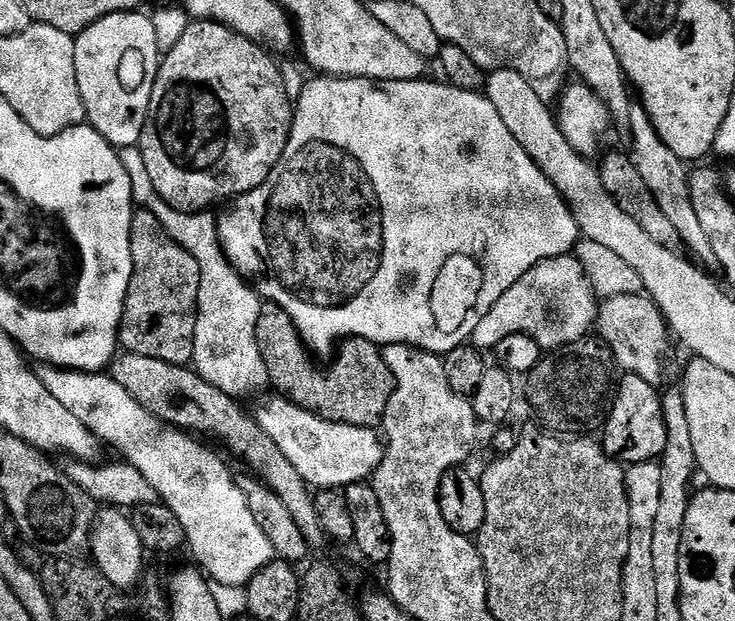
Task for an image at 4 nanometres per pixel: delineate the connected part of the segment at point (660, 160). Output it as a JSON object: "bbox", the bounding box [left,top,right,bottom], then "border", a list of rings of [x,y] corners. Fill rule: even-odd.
{"bbox":[630,102,716,265],"border":[[[636,102],[632,105],[632,109],[630,110],[630,135],[632,135],[630,155],[632,161],[636,163],[638,174],[642,174],[643,180],[646,181],[646,186],[650,186],[650,194],[654,194],[654,202],[658,202],[662,214],[666,214],[666,219],[678,230],[681,245],[683,245],[685,249],[689,248],[687,251],[691,253],[701,265],[715,265],[716,255],[714,254],[714,246],[710,246],[710,238],[706,238],[706,226],[702,226],[701,220],[698,219],[698,213],[694,211],[694,202],[690,198],[689,165],[685,163],[685,161],[680,160],[678,154],[674,154],[674,150],[670,150],[670,146],[666,146],[666,142],[662,142],[658,130],[654,130],[652,119],[648,117],[648,112],[644,108],[643,103]]]}

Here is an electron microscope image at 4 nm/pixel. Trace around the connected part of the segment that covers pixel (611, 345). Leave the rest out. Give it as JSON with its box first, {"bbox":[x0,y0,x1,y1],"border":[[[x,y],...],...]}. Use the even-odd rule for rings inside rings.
{"bbox":[596,294,670,385],"border":[[[622,294],[622,298],[610,298],[599,305],[596,313],[596,328],[603,347],[612,351],[617,369],[627,375],[637,376],[646,382],[663,385],[664,367],[668,364],[668,340],[670,333],[660,307],[647,294],[631,296]]]}

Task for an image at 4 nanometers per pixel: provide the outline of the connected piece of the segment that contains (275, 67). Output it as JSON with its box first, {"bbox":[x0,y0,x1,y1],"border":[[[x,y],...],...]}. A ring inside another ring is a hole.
{"bbox":[138,19,294,212],"border":[[[193,19],[188,25],[186,34],[178,41],[174,50],[163,53],[158,78],[154,82],[154,94],[150,98],[150,110],[146,118],[146,126],[142,130],[142,138],[138,145],[142,158],[146,158],[146,171],[150,173],[150,182],[154,182],[154,190],[158,190],[160,197],[170,207],[179,212],[202,212],[211,209],[211,204],[220,204],[223,200],[231,201],[254,191],[274,170],[276,163],[282,158],[286,150],[286,142],[290,138],[294,102],[286,94],[284,79],[280,73],[281,65],[275,64],[273,53],[269,49],[260,47],[250,38],[238,34],[234,29],[227,28],[213,20]]]}

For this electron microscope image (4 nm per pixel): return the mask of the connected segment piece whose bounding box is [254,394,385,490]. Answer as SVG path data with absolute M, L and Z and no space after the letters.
M272 394L269 400L262 401L254 415L266 438L273 439L278 450L290 458L294 470L298 470L305 482L316 490L344 490L350 484L367 481L376 473L376 467L384 457L385 443L373 429L323 420L321 416L291 404L279 394Z

